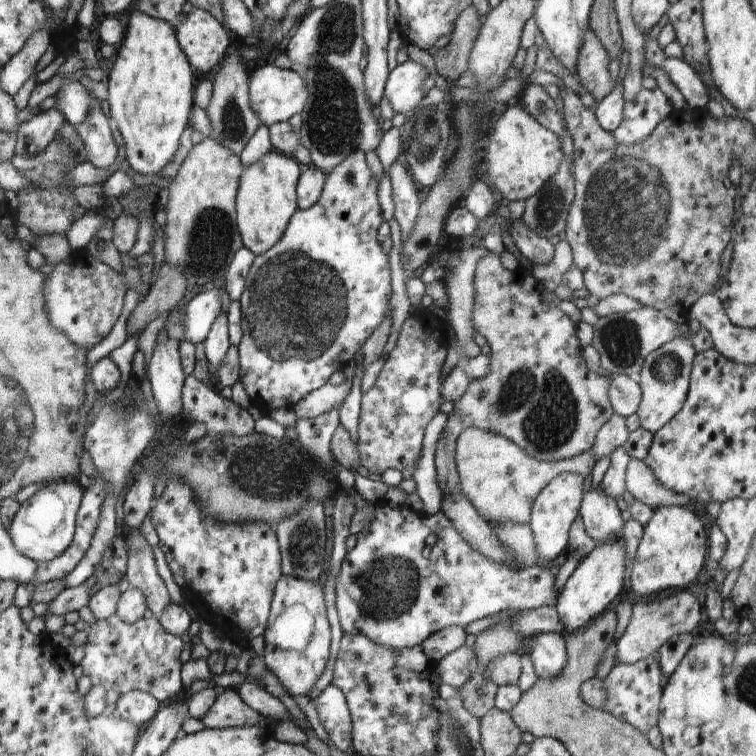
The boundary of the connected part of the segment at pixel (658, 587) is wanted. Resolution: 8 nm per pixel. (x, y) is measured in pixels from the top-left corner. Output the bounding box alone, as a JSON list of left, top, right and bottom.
[627,505,706,594]

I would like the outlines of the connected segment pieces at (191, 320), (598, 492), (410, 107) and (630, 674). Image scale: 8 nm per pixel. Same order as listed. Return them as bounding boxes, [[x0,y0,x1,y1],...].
[[184,288,222,346],[579,485,624,544],[383,59,428,115],[601,655,662,735]]

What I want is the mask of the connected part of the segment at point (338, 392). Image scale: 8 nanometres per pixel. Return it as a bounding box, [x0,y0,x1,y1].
[293,379,351,420]

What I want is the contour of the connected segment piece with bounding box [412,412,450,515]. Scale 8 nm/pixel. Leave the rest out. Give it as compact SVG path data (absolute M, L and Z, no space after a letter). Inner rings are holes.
M439 412L426 427L418 466L412 476L415 482L415 493L423 504L424 514L436 514L442 508L445 497L444 490L439 485L435 465L436 445L450 415Z

